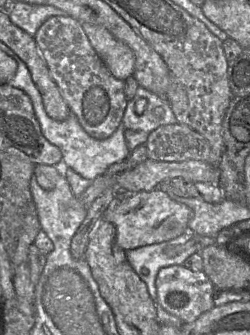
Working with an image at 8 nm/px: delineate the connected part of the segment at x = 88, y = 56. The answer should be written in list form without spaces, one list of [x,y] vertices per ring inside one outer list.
[[[53,16],[47,19],[37,30],[34,39],[39,52],[45,60],[52,79],[67,103],[71,113],[75,114],[82,128],[93,138],[103,140],[110,137],[122,122],[128,103],[125,97],[125,81],[115,78],[101,57],[92,47],[82,24],[71,16]]]

